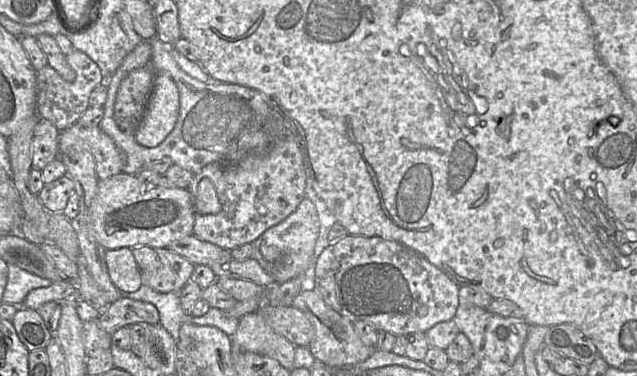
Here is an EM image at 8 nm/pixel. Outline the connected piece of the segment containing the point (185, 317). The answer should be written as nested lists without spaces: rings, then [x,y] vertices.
[[[142,284],[137,291],[121,293],[121,295],[129,299],[153,304],[159,312],[159,323],[176,341],[181,325],[185,321],[190,321],[190,316],[181,307],[179,292],[160,293]]]

